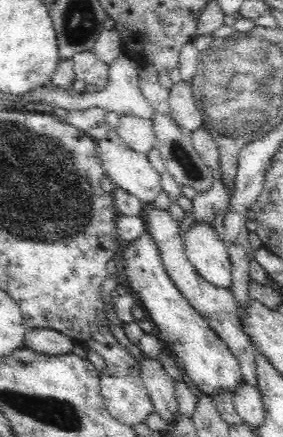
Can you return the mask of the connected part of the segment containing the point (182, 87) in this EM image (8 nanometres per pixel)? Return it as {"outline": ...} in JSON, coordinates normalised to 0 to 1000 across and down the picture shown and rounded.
{"outline":[[[618,183],[597,206],[594,252],[625,286],[657,304],[686,304],[717,291],[717,272],[693,245],[678,206],[657,188]]]}

